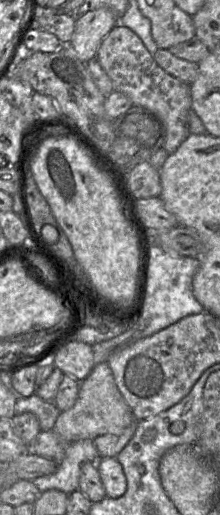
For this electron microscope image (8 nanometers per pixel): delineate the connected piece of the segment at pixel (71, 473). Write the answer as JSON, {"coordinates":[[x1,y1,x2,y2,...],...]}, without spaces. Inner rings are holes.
{"coordinates":[[79,440,68,444,64,456,57,461,57,470,47,476,32,480,41,493,57,489,66,494,79,489,81,466,86,462,97,463,99,453,93,440]]}

